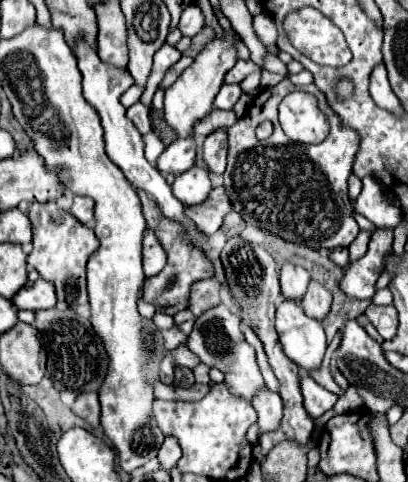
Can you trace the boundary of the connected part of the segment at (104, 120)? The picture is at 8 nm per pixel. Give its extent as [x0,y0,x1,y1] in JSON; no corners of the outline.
[75,38,209,256]

